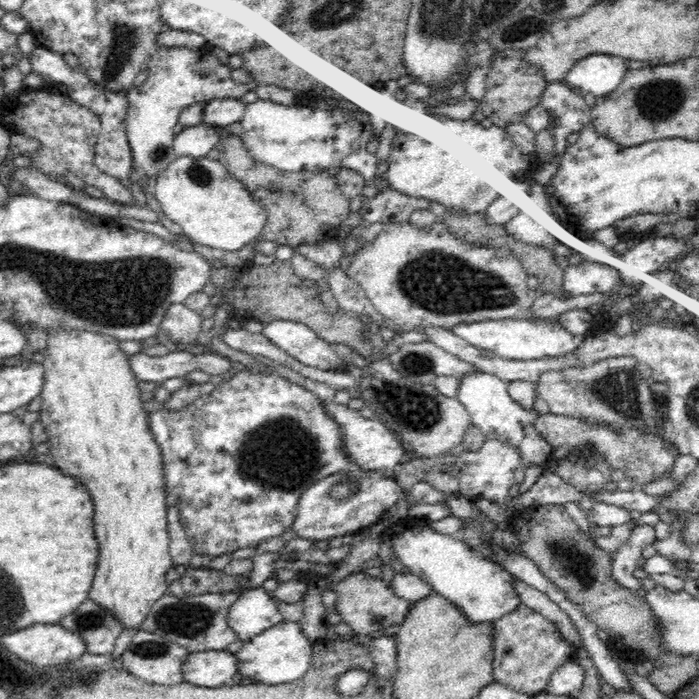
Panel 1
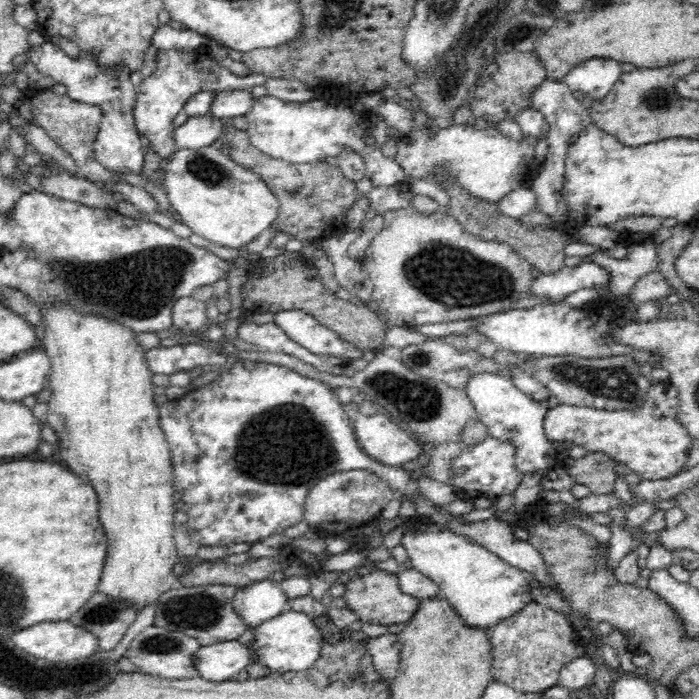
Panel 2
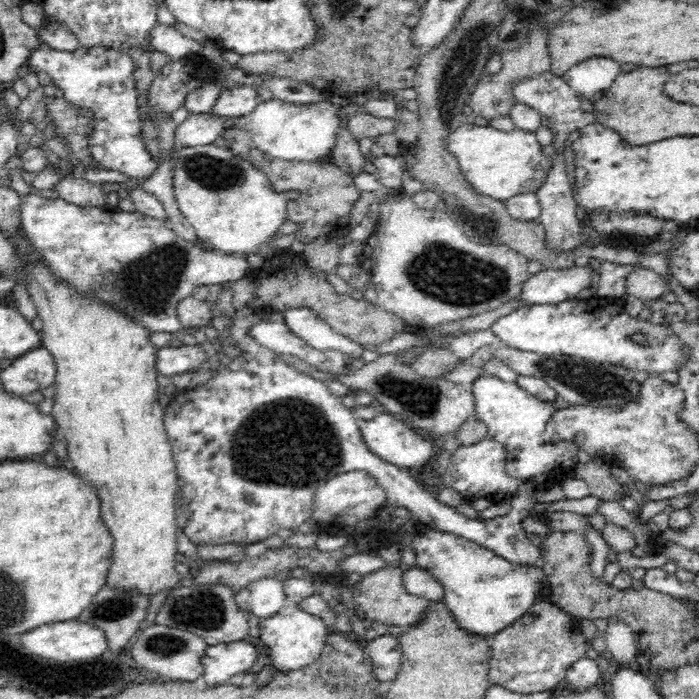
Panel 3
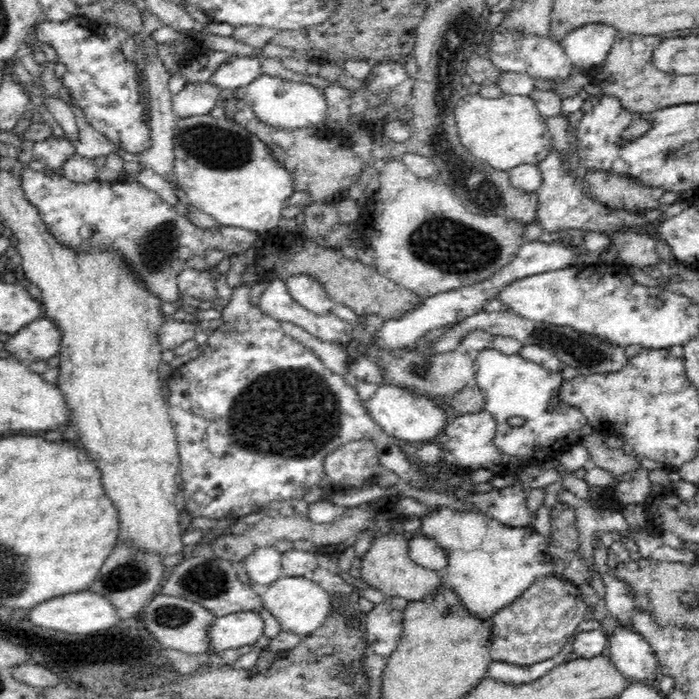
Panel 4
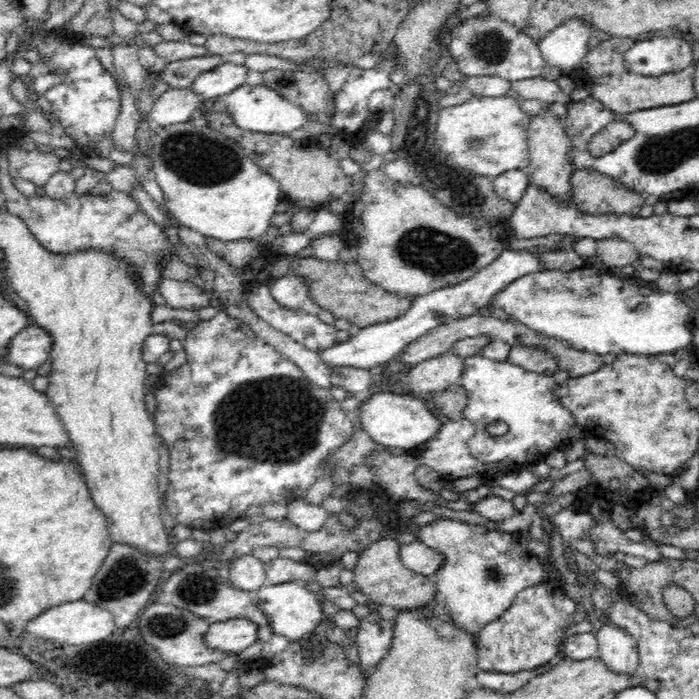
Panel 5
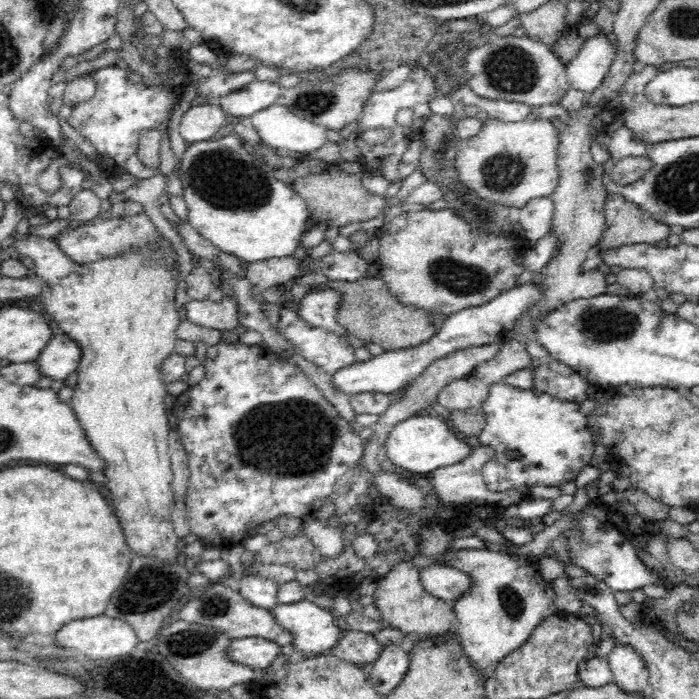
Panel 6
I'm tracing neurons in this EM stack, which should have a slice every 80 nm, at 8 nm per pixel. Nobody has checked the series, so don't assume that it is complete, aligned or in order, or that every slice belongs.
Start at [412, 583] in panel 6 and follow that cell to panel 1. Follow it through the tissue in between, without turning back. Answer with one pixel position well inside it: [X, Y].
[367, 605]

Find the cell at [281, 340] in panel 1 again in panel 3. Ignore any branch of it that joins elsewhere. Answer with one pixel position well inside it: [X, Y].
[303, 322]

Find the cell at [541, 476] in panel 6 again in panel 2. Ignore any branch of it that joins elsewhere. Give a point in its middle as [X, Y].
[511, 416]

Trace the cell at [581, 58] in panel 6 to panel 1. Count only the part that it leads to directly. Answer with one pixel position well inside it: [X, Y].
[598, 75]

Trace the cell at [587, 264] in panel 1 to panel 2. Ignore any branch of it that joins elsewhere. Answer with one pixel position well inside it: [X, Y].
[587, 275]

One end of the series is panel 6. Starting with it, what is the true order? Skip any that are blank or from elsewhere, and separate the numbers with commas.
6, 5, 4, 3, 2, 1

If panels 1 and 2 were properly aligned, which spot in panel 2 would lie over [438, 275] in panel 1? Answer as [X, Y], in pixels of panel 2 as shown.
[443, 266]

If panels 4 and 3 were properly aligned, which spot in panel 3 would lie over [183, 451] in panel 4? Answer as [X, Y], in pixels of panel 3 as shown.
[184, 479]

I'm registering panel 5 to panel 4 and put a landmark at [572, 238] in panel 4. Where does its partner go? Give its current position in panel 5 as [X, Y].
[553, 242]

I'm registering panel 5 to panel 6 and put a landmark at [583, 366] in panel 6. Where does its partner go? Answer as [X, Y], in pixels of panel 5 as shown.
[563, 339]

